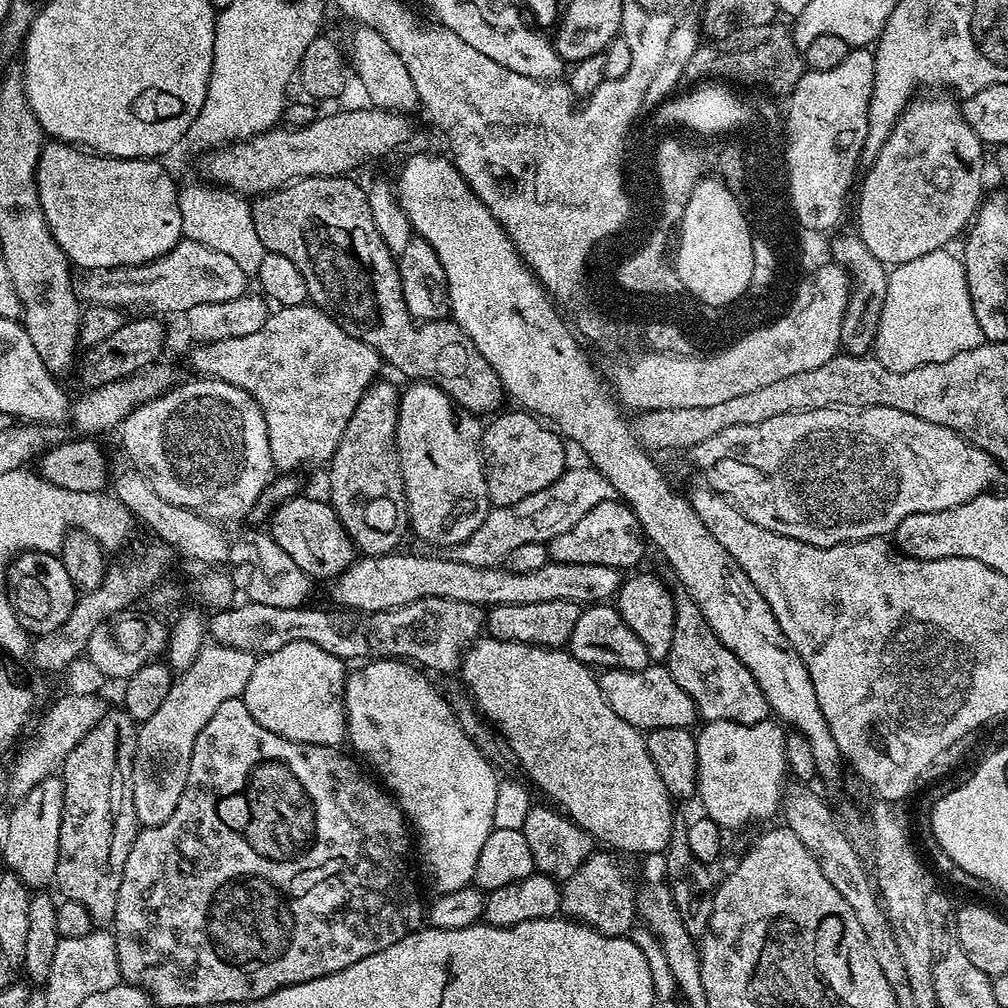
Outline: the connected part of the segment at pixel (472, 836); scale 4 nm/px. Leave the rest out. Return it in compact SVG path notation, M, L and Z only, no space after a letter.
M376 658L371 662L365 663L356 673L349 675L344 682L344 719L346 721L346 736L352 744L357 748L355 751L359 753L365 761L376 767L375 775L379 777L385 788L389 789L396 798L400 809L404 811L405 817L410 821L411 827L414 829L414 840L420 843L420 860L424 863L424 868L428 871L428 876L432 879L432 884L436 887L437 893L453 892L459 888L469 887L475 881L476 867L478 866L478 854L482 854L482 846L486 842L486 838L492 833L494 827L494 806L498 798L498 790L500 784L496 780L496 772L492 769L492 764L479 752L477 741L466 734L466 730L460 725L460 717L457 709L448 705L448 700L427 680L429 677L425 675L419 667L413 666L411 663L405 662L400 658Z

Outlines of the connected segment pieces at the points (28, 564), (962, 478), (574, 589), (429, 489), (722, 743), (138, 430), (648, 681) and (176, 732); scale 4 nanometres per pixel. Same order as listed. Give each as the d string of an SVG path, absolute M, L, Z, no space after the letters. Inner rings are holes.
M21 552L8 565L7 598L12 602L21 624L33 637L57 632L74 609L78 589L70 582L59 555L50 552Z
M886 406L873 408L819 408L805 412L787 412L774 418L766 418L766 422L758 422L754 426L730 426L730 430L722 430L722 434L714 434L714 438L706 438L697 448L691 449L690 456L696 463L698 471L704 475L703 483L715 492L732 501L732 507L750 522L762 526L766 530L789 536L814 546L829 548L839 544L851 544L854 540L869 540L875 536L887 537L895 533L896 528L906 518L919 512L941 512L954 506L962 506L975 496L983 496L985 492L995 489L996 483L1006 475L1005 469L990 454L986 454L969 440L964 440L954 430L944 426L934 426L934 422L926 422L922 418L914 418L914 414L906 414L902 410L894 410Z
M405 550L390 552L386 556L364 556L331 581L332 596L337 605L357 613L371 614L401 608L422 598L450 598L454 602L470 602L485 609L494 606L527 606L529 602L574 602L581 606L611 601L620 591L621 569L587 564L586 562L558 562L552 560L531 574L514 574L506 567L487 568L470 566L440 556L411 556Z
M412 382L407 385L408 389L400 392L400 409L398 410L398 426L396 427L396 453L400 459L400 469L402 470L402 478L404 479L404 489L406 490L406 502L408 503L408 523L411 531L417 532L422 539L428 544L437 544L440 548L451 550L456 545L466 542L466 538L470 538L470 534L474 534L474 530L478 530L478 526L482 526L482 522L486 518L490 507L488 499L488 487L486 486L486 478L484 477L484 457L480 455L480 434L482 424L473 413L465 412L463 408L454 403L438 384L429 384L427 382Z
M769 718L757 724L739 724L725 720L710 720L703 725L696 738L696 785L698 797L704 803L703 815L713 820L722 830L740 828L747 820L761 816L768 820L781 811L786 781L789 779L786 756L786 728L779 719ZM739 796L760 796L757 800L736 800Z
M211 378L195 379L190 381L189 384L178 385L179 383L177 383L175 386L168 388L163 395L156 396L145 404L138 405L128 417L121 421L118 433L120 433L121 442L124 443L125 454L132 459L129 461L146 477L150 482L150 486L154 486L156 493L162 498L166 498L166 502L196 512L200 516L206 517L207 520L216 521L221 526L228 526L231 525L228 524L231 520L240 520L243 516L247 517L251 513L252 507L256 505L260 495L268 489L268 485L274 479L274 465L270 454L270 438L268 437L266 418L258 406L258 402L253 396L246 394L244 388L234 386L230 382L222 382Z
M649 666L642 670L627 672L621 668L609 668L599 673L600 689L614 714L625 720L630 726L653 732L655 728L691 729L698 720L695 702L674 682L667 667Z
M215 642L203 647L190 670L177 677L170 686L170 694L162 701L160 709L139 725L140 733L136 736L136 753L132 756L132 780L130 776L130 804L136 815L140 828L162 826L174 810L178 810L182 790L186 790L186 782L190 774L190 754L194 750L194 742L198 734L202 734L202 726L210 722L211 716L218 711L222 702L230 702L243 697L246 686L250 682L250 674L254 674L254 666L258 657L253 652L241 648L231 648Z

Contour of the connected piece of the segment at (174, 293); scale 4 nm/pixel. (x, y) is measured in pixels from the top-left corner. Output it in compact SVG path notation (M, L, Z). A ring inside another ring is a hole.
M185 238L180 239L165 256L159 256L151 264L113 268L105 271L103 276L104 281L96 288L95 303L108 304L121 310L144 307L140 309L151 310L156 314L187 314L190 306L202 306L202 302L230 302L245 295L249 291L250 282L250 276L229 255Z

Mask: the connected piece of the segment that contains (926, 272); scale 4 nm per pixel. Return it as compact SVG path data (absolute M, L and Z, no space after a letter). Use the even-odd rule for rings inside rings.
M952 250L922 254L914 262L895 265L888 273L886 302L882 306L882 318L878 322L878 334L874 345L875 359L882 366L895 372L914 370L930 362L946 362L962 350L974 350L982 342L978 318L974 318L974 306L968 289L968 279L963 259Z

